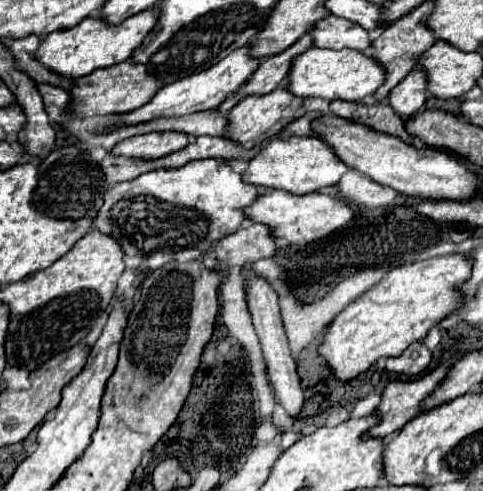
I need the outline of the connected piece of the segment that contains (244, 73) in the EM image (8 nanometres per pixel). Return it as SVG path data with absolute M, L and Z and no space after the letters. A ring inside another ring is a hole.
M244 45L240 49L234 49L228 57L224 57L220 63L212 65L210 69L204 69L200 73L194 73L190 77L184 77L184 79L178 79L170 85L164 85L150 103L126 113L124 117L124 123L128 125L136 125L136 123L142 123L142 121L150 121L154 117L180 117L180 115L188 115L188 113L196 113L196 111L206 111L206 109L214 109L218 107L224 99L228 99L230 95L238 93L240 87L252 77L252 73L260 67L260 63L264 59L260 57L252 57L250 55L250 45Z

